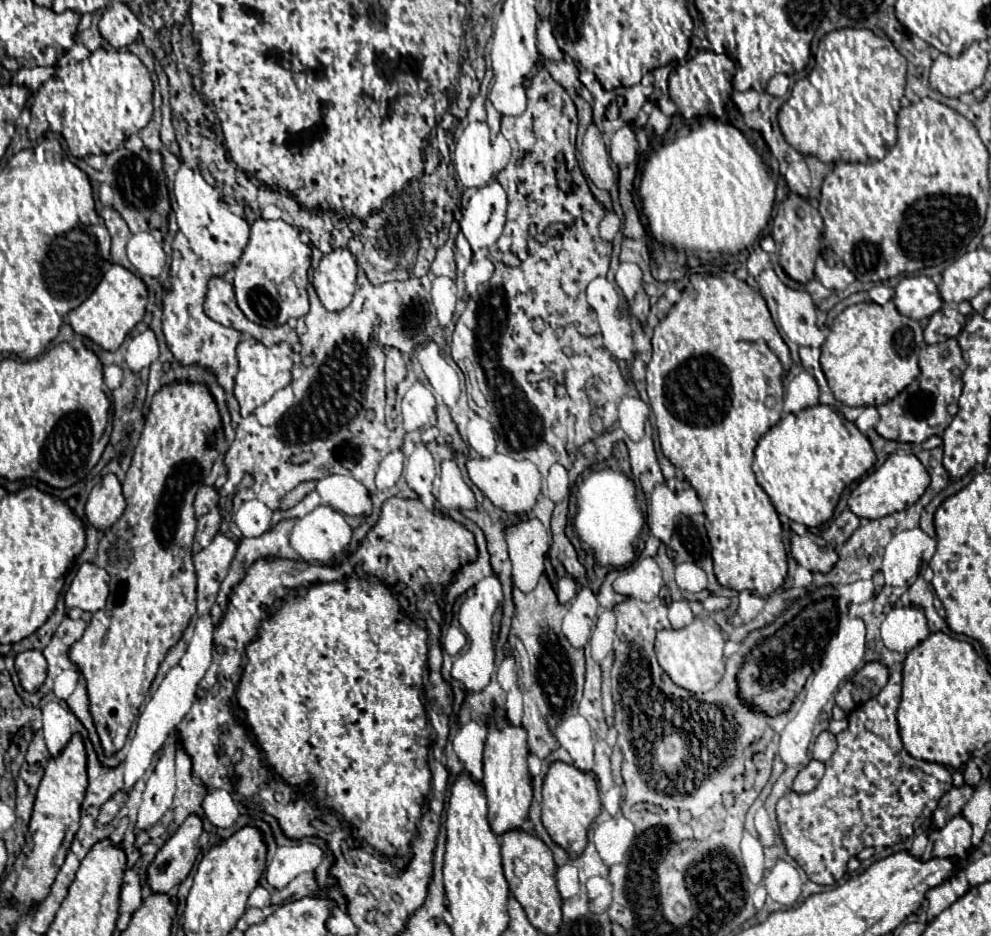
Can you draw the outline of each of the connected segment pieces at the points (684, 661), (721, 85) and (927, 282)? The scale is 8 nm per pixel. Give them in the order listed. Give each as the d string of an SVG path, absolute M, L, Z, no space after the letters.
M694 619L684 629L662 629L656 635L656 657L660 667L668 673L668 677L678 685L692 693L710 691L724 675L724 635L722 631L704 619Z
M699 51L684 65L679 65L668 77L670 99L676 103L680 113L686 119L692 117L717 118L725 112L725 98L721 95L731 96L733 92L732 77L735 73L735 64L727 54L716 54L710 51Z
M926 275L902 277L894 287L894 305L896 309L910 319L924 319L934 315L940 307L940 293L936 283Z

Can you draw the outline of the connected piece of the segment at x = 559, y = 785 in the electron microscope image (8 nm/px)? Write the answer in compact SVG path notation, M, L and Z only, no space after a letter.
M554 761L542 785L542 823L550 837L564 847L570 857L576 857L588 843L588 827L600 813L600 791L592 773L580 771L574 765Z

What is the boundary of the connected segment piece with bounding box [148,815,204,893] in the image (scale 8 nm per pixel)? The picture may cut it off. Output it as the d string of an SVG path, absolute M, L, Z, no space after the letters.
M190 815L164 843L148 867L148 885L154 893L168 893L188 877L196 855L200 853L198 841L202 831L202 819L198 815Z

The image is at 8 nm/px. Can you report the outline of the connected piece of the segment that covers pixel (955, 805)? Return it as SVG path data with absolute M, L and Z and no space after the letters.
M964 785L962 789L950 789L942 799L940 799L940 803L938 803L938 807L936 807L936 811L932 813L932 829L940 829L940 827L944 827L952 817L956 817L960 811L962 811L962 807L968 803L968 799L972 797L972 793L974 793L974 787L968 787L968 785Z

